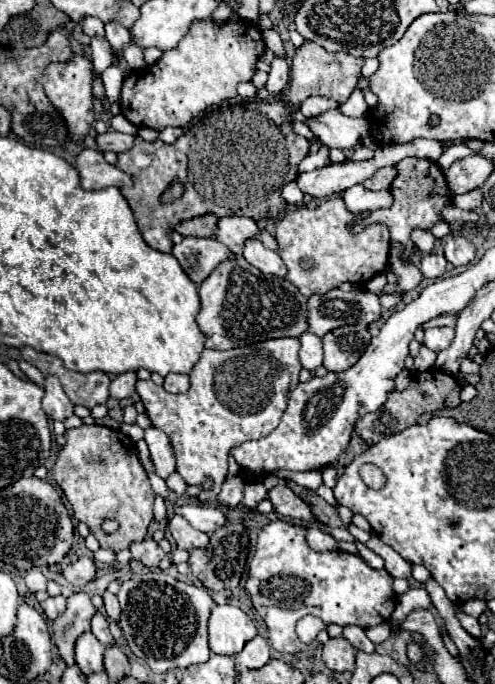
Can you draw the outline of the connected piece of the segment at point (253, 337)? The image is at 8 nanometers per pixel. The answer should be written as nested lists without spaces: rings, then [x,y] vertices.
[[[225,216],[219,218],[215,228],[215,238],[225,244],[235,258],[219,264],[199,286],[201,312],[197,324],[207,332],[205,348],[231,350],[237,346],[249,346],[283,336],[301,336],[307,332],[307,296],[299,292],[285,278],[267,278],[263,274],[251,274],[251,264],[243,264],[243,244],[247,238],[257,236],[259,226],[255,220],[245,216]]]

